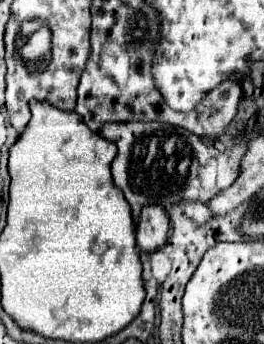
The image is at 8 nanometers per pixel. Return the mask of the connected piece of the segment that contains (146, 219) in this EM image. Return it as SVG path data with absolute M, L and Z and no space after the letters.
M142 207L140 223L136 229L136 243L142 251L156 251L166 243L168 215L164 207Z

